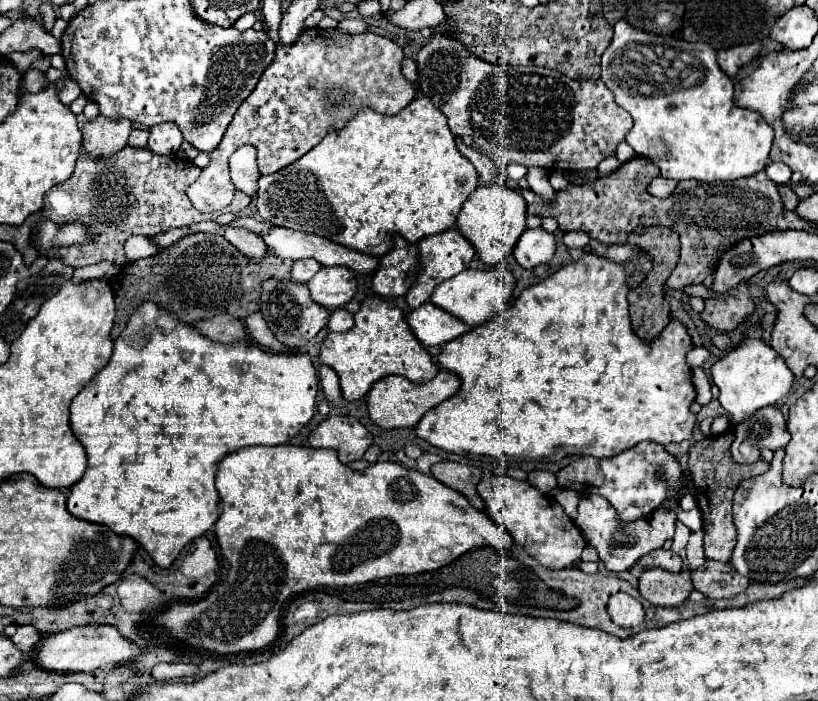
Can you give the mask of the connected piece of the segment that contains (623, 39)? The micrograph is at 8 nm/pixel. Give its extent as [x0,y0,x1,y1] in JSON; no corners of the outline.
[601,21,773,181]

